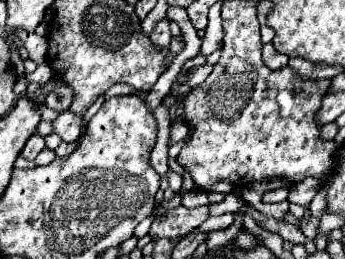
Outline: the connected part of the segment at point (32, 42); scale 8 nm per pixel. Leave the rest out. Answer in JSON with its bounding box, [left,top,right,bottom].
[16,31,48,63]

